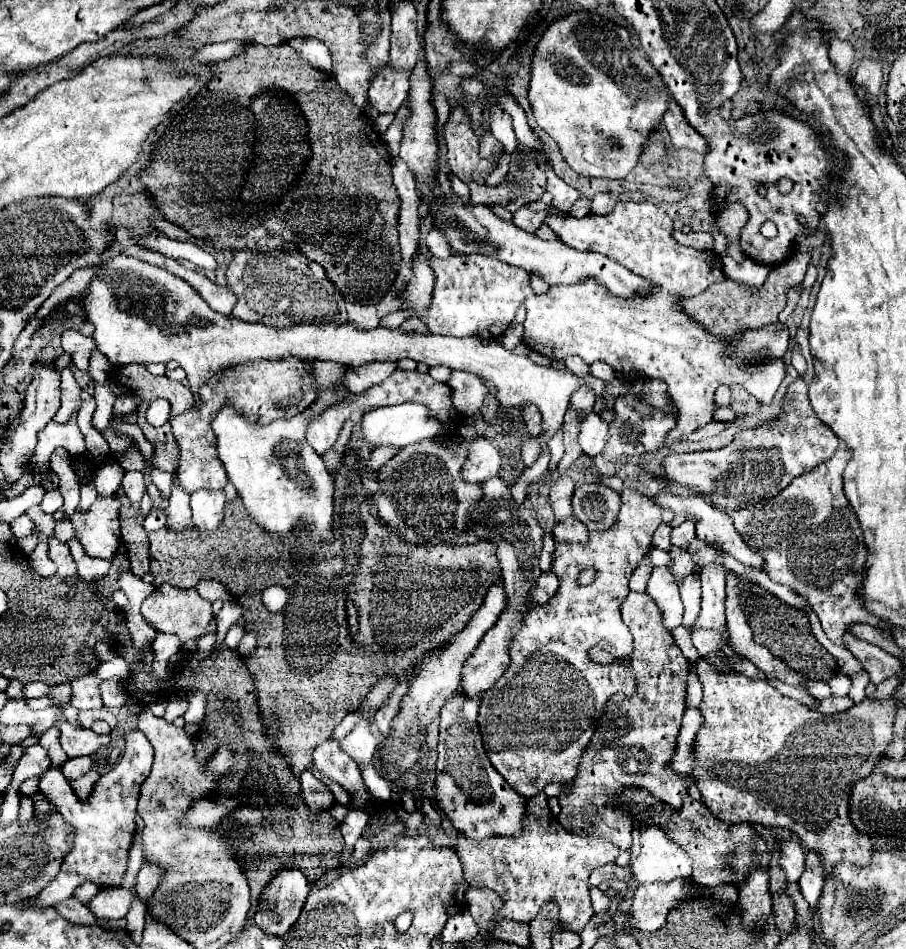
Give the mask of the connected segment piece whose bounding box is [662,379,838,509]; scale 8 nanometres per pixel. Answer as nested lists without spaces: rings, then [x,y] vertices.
[[[802,379],[788,387],[782,409],[778,419],[772,419],[758,429],[738,433],[736,439],[722,449],[668,455],[662,463],[666,481],[678,483],[696,495],[704,495],[718,509],[740,509],[758,503],[758,499],[774,497],[788,487],[794,477],[828,461],[838,447],[838,437],[812,413],[808,385]]]

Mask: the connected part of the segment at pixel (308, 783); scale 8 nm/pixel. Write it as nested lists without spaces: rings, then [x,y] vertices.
[[[310,771],[302,773],[300,783],[302,783],[302,799],[310,807],[312,813],[328,811],[334,805],[334,795],[330,789],[318,777],[314,777]]]

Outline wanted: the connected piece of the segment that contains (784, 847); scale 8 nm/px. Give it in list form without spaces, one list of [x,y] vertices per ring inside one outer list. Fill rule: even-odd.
[[[796,839],[780,841],[780,867],[788,881],[798,881],[804,871],[804,849]]]

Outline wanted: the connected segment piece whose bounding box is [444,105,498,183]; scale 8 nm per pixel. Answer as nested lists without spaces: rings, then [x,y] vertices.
[[[462,105],[452,107],[450,119],[444,125],[444,141],[448,147],[448,165],[464,183],[484,183],[498,165],[498,153],[490,159],[480,155],[480,137],[470,127],[470,115]]]

